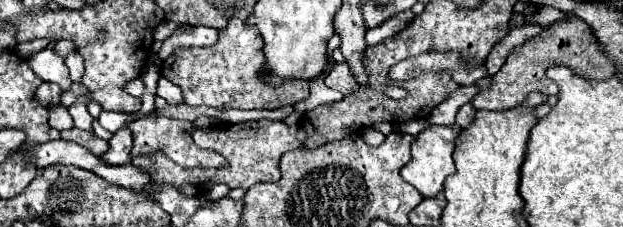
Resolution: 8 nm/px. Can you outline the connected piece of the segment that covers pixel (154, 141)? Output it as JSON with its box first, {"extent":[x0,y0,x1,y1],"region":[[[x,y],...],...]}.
{"extent":[131,116,227,168],"region":[[[165,116],[141,118],[141,120],[131,124],[131,132],[133,132],[131,158],[149,156],[155,150],[155,152],[163,152],[167,158],[171,158],[173,162],[177,162],[179,166],[185,166],[185,168],[193,168],[193,166],[226,166],[227,161],[220,154],[210,150],[199,150],[195,146],[195,142],[191,138],[193,130],[195,130],[195,126],[191,122],[183,122],[183,120],[173,120],[173,118],[165,118]]]}

